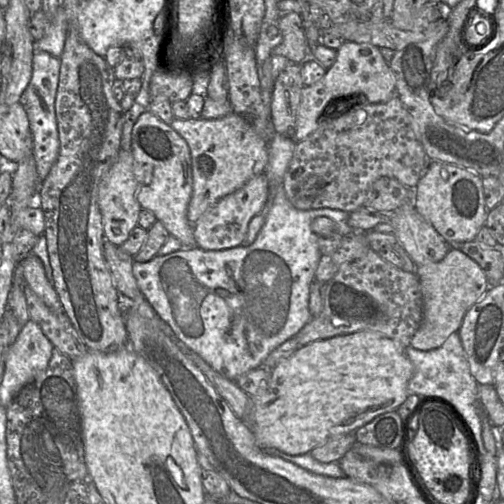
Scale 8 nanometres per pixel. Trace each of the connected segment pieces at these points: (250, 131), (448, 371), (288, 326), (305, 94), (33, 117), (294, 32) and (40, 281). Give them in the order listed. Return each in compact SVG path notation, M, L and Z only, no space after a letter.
M234 112L218 119L174 118L171 127L187 142L192 164L193 191L188 205L187 218L195 224L200 216L214 203L244 186L254 176L264 173L268 163L268 145L251 126L249 121Z
M452 333L436 349L423 351L407 347L406 355L414 367L413 375L408 382L409 393L423 398L440 396L448 400L455 406L471 428L479 448L484 448L482 440L482 408L478 394L478 383L470 372L467 355L459 333Z
M281 185L276 188L275 197L265 223L251 245L240 245L224 250L203 250L197 246L192 248L182 248L164 256L156 255L148 262L134 261L132 266L133 274L145 299L149 302L158 316L171 327L178 339L205 360L215 371L229 380L236 381L236 379L242 374L262 366L267 356L274 349L288 339L295 337L295 335L312 318L309 311L310 286L314 281L315 271L321 256L317 243L317 234L315 234L311 229L311 223L317 217L328 217L332 219L336 224L336 232L341 236L347 235L353 231L348 224L348 212L332 208L318 208L310 210L297 209L287 199L283 185Z
M343 42L337 50L335 62L323 78L313 85L304 86L297 110L294 139L300 142L318 128L318 120L328 110L329 103L342 102L350 96L355 97L355 102L379 103L395 95L395 78L380 48L367 43Z
M40 51L34 54L33 70L30 83L21 96L20 103L25 108L33 136L33 155L40 182L49 174L59 154L59 133L55 112L55 100L59 85L61 61L49 52Z
M280 15L277 19L278 28L282 33L282 42L273 49L273 54L288 58L294 63L302 64L307 58L312 58L312 50L306 41L302 27L298 27L291 21Z
M30 253L22 260L20 265L21 275L23 275L25 283L50 309L56 312L62 312L63 308L58 295L54 286L46 277L40 258Z

